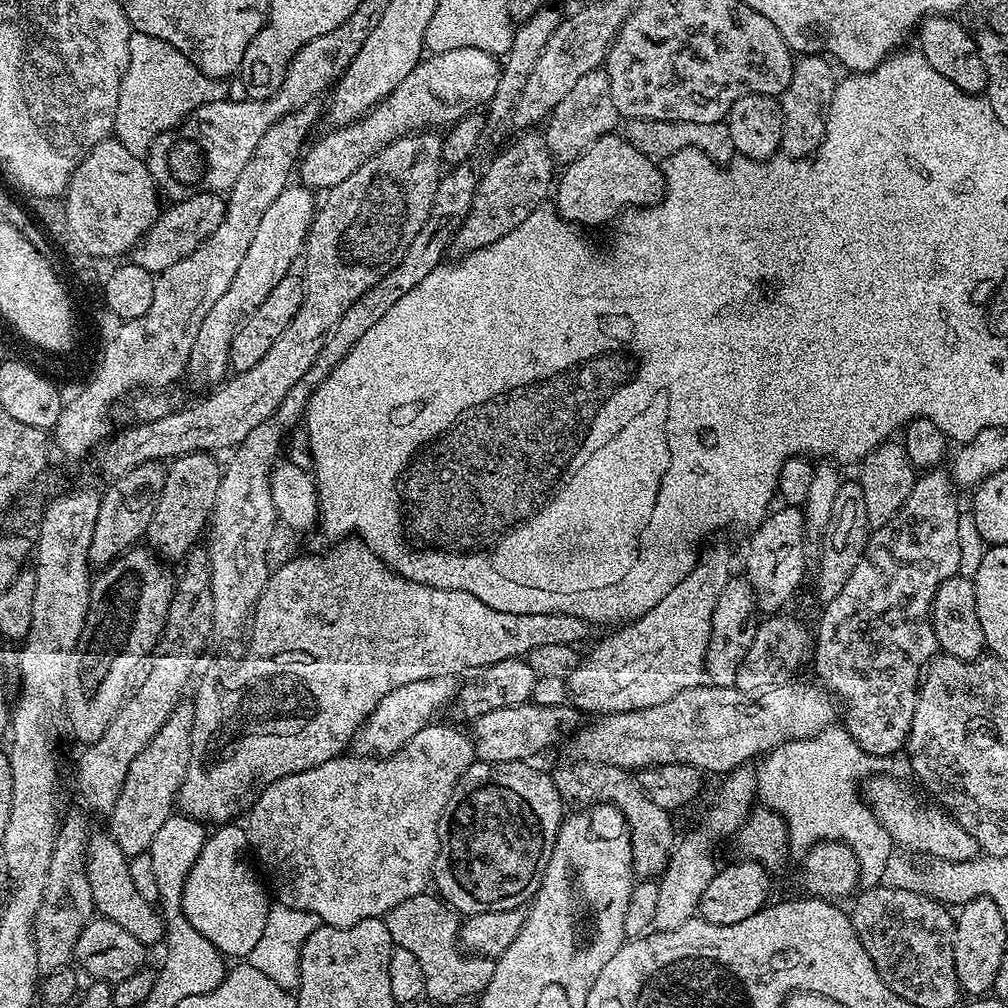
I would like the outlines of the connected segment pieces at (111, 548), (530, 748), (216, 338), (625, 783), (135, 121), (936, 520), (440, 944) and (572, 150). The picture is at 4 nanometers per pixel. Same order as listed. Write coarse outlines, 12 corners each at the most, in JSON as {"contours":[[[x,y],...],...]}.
{"contours":[[[147,460],[99,493],[88,562],[145,539],[166,468]],[[519,704],[474,722],[476,760],[531,761],[581,727],[571,706]],[[286,187],[262,214],[226,294],[206,310],[186,372],[229,375],[232,333],[301,259],[318,207]],[[567,763],[560,799],[601,800],[628,819],[632,866],[659,877],[678,843],[673,813],[627,768]],[[133,31],[115,139],[158,134],[229,95],[170,42]],[[921,471],[823,605],[815,679],[875,756],[907,745],[960,570],[958,489]],[[439,895],[382,917],[422,966],[440,1006],[479,997],[495,959],[460,947],[461,917]],[[608,73],[582,74],[542,128],[567,166],[615,133]]]}

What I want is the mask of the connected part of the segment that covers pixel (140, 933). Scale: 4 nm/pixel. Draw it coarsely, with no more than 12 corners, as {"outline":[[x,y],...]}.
{"outline":[[107,834],[89,835],[92,906],[138,942],[165,939],[153,901],[138,894]]}

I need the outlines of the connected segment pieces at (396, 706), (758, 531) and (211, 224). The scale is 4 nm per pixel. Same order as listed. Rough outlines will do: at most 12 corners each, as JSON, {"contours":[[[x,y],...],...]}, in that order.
{"contours":[[[451,676],[408,682],[378,702],[357,753],[393,756],[458,691]],[[769,511],[751,533],[746,578],[776,614],[804,580],[804,513]],[[225,197],[169,203],[130,253],[159,274],[218,228]]]}

